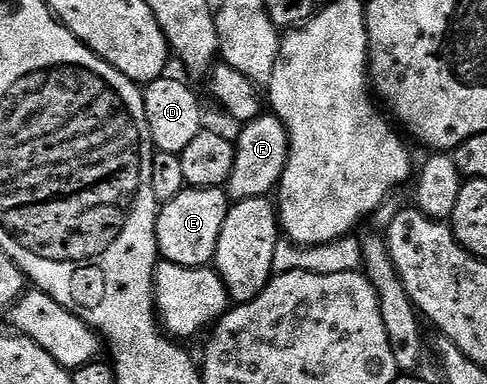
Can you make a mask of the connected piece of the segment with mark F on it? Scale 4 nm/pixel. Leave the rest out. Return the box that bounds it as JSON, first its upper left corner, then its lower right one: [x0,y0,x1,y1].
[226,113,289,202]

